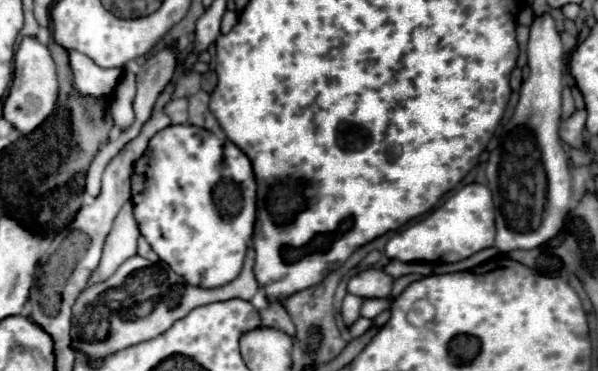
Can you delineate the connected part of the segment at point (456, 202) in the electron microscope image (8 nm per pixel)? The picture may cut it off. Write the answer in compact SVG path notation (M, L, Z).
M470 183L454 193L442 207L434 209L424 219L412 223L410 227L396 233L386 243L386 257L398 261L424 261L424 263L456 263L480 249L492 247L494 227L494 207L492 195L486 185Z

